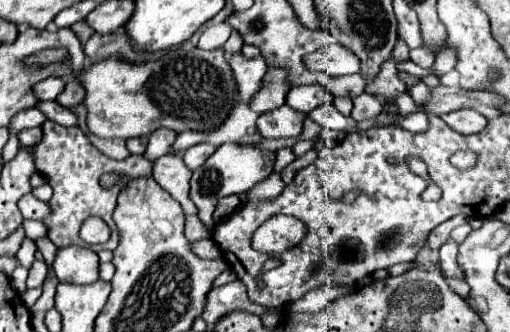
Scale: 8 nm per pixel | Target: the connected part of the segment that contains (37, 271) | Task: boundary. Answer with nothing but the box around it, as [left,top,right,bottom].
[26,260,46,288]

